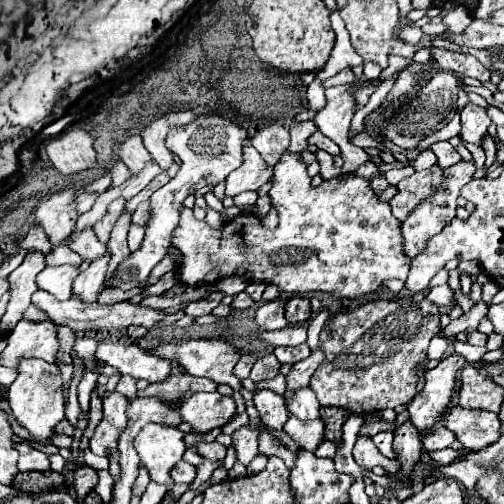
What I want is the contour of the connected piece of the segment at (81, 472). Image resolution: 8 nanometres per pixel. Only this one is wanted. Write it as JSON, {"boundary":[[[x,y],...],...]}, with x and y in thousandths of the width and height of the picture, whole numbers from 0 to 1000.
{"boundary":[[[183,927],[151,931],[147,935],[147,950],[143,950],[143,970],[151,974],[151,986],[167,990],[183,974],[190,954],[194,954],[194,942],[190,942],[190,935]]]}

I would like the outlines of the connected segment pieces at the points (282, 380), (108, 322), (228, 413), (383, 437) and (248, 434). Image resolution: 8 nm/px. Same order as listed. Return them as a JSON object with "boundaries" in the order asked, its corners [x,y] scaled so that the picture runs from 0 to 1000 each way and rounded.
{"boundaries":[[[[554,740],[546,750],[524,756],[520,762],[510,760],[512,772],[536,772],[554,784],[563,784],[569,758],[567,748]]],[[[71,577],[63,585],[63,605],[71,605],[79,617],[87,617],[99,629],[99,637],[107,637],[111,645],[135,645],[143,657],[222,657],[222,653],[238,657],[238,653],[250,653],[258,645],[282,645],[290,653],[302,653],[317,633],[329,629],[317,613],[278,609],[278,605],[258,601],[258,597],[230,601],[230,605],[167,601],[167,597],[155,597],[147,589],[139,589],[135,597],[115,597],[107,585],[99,585],[91,577]]],[[[385,780],[381,792],[357,812],[365,835],[373,835],[385,855],[421,855],[444,847],[464,827],[464,792],[425,780]]],[[[758,857],[748,863],[742,863],[742,883],[758,895],[760,903],[766,903],[770,911],[786,911],[782,907],[782,895],[778,889],[778,877],[780,877],[780,867],[782,863],[778,861],[780,857]]],[[[488,839],[484,847],[460,859],[460,887],[472,899],[476,919],[492,923],[512,903],[512,867],[516,867],[516,851],[500,847],[496,839]]]]}

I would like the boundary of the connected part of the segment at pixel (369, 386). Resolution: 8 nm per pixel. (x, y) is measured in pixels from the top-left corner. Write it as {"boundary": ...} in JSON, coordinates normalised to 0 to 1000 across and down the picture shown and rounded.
{"boundary":[[[845,589],[833,597],[790,593],[790,597],[734,597],[694,621],[671,621],[663,641],[655,641],[659,669],[643,688],[647,712],[631,724],[615,748],[615,772],[627,780],[639,808],[679,808],[694,819],[726,823],[734,815],[782,812],[790,804],[810,804],[821,792],[825,744],[817,728],[845,712],[845,692],[857,669],[873,661],[873,617],[869,605]]]}

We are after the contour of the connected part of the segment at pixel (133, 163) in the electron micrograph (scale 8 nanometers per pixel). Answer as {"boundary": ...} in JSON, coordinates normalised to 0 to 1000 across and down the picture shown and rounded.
{"boundary":[[[258,268],[238,284],[238,315],[258,331],[266,347],[270,339],[282,339],[282,331],[298,319],[298,304],[282,288],[278,268]]]}

